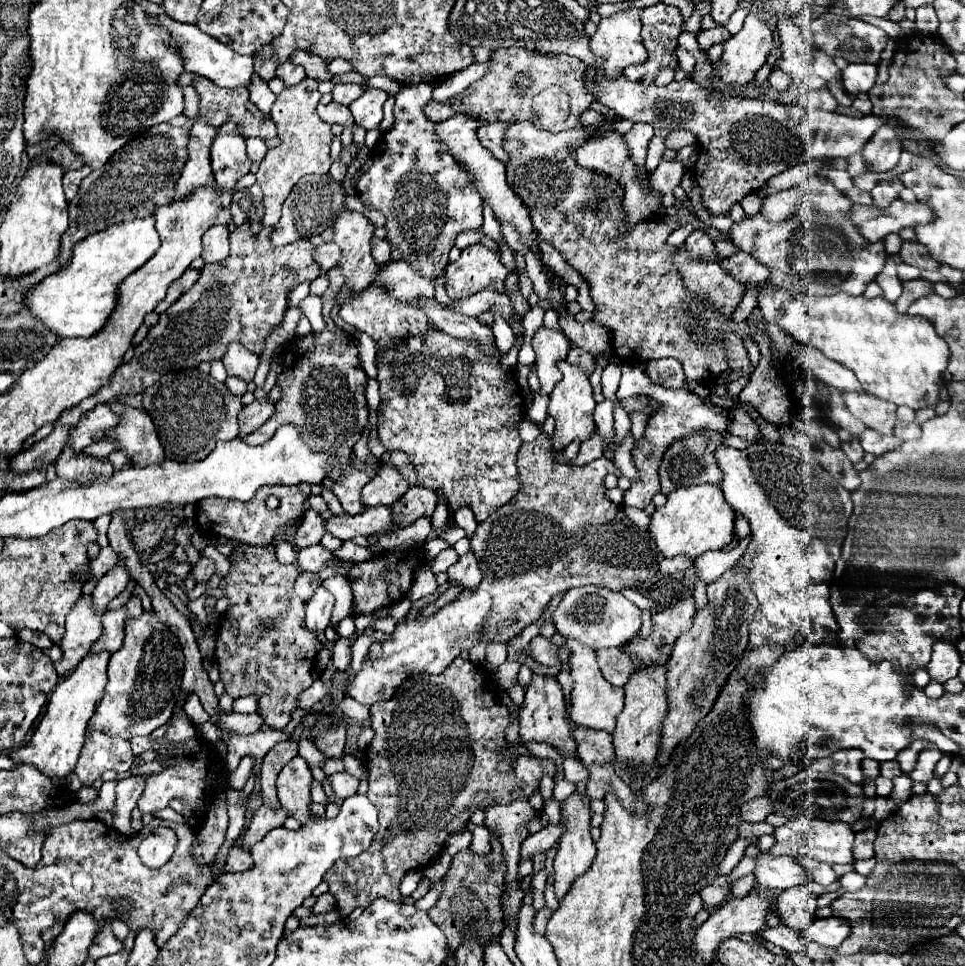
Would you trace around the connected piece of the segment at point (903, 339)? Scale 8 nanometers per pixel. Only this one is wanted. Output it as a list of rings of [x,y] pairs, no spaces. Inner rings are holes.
[[[771,282],[761,284],[757,300],[765,322],[775,322],[801,344],[811,344],[817,350],[821,350],[827,358],[853,370],[867,394],[873,394],[897,406],[909,406],[913,410],[935,406],[935,402],[939,400],[939,382],[949,360],[949,346],[945,346],[945,342],[937,336],[933,324],[927,318],[901,314],[897,312],[895,304],[887,302],[883,296],[865,298],[863,294],[851,296],[845,292],[833,296],[793,296]]]

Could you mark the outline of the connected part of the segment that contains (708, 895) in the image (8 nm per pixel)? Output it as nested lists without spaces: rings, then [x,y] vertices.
[[[735,882],[717,886],[717,888],[703,888],[703,890],[701,890],[701,898],[703,898],[703,902],[705,902],[705,908],[709,908],[709,912],[711,912],[711,910],[715,910],[717,906],[721,906],[721,904],[729,898],[727,888],[731,890],[733,884],[735,884]]]

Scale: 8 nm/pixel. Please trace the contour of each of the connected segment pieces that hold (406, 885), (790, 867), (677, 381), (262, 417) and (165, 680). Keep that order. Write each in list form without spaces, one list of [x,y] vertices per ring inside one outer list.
[[[411,870],[401,880],[399,890],[403,897],[409,897],[417,889],[423,877],[422,870]]]
[[[761,854],[753,874],[759,886],[775,892],[801,886],[809,880],[809,872],[803,866],[799,866],[791,856],[775,858],[775,856]]]
[[[673,358],[649,362],[645,366],[645,374],[653,384],[659,384],[665,388],[685,388],[685,374],[679,362]]]
[[[257,398],[249,406],[245,406],[239,414],[239,428],[241,428],[239,434],[249,434],[257,430],[257,426],[261,426],[265,420],[271,418],[273,410],[275,410],[275,402],[271,402],[269,398]]]
[[[143,610],[139,618],[129,618],[123,646],[109,658],[105,692],[95,716],[89,720],[89,730],[101,730],[109,736],[129,740],[131,736],[147,736],[163,726],[171,718],[179,696],[183,660],[179,638],[169,632],[155,610]]]

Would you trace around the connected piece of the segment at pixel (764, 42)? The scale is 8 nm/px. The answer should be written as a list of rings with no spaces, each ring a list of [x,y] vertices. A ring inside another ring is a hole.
[[[749,12],[743,28],[725,42],[719,76],[731,86],[745,86],[765,64],[773,32],[757,12]]]

